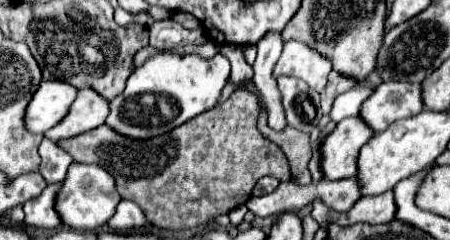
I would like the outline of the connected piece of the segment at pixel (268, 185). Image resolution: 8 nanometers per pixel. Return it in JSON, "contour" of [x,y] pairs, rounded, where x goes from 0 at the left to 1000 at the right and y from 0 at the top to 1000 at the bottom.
{"contour":[[[589,733],[589,742],[580,742],[580,750],[571,758],[571,775],[562,783],[562,817],[589,817],[589,808],[607,800],[607,792],[616,783],[616,767],[620,767],[616,742],[607,742],[607,733]]]}

